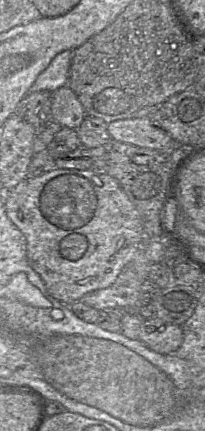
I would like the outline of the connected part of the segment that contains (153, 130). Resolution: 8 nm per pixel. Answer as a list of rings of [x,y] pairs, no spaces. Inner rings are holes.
[[[148,117],[116,120],[108,124],[108,132],[115,141],[141,148],[160,150],[172,145],[172,138],[160,128],[154,126]]]

